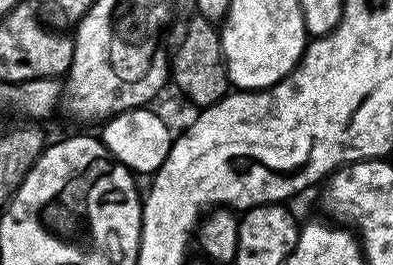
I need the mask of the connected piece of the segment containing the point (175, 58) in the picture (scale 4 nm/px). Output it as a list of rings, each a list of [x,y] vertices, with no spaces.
[[[201,16],[194,19],[186,26],[186,31],[178,38],[174,50],[169,55],[170,78],[178,85],[178,90],[190,102],[195,102],[195,107],[205,108],[216,104],[221,98],[231,93],[232,83],[226,71],[226,61],[222,55],[222,36],[215,23]]]

